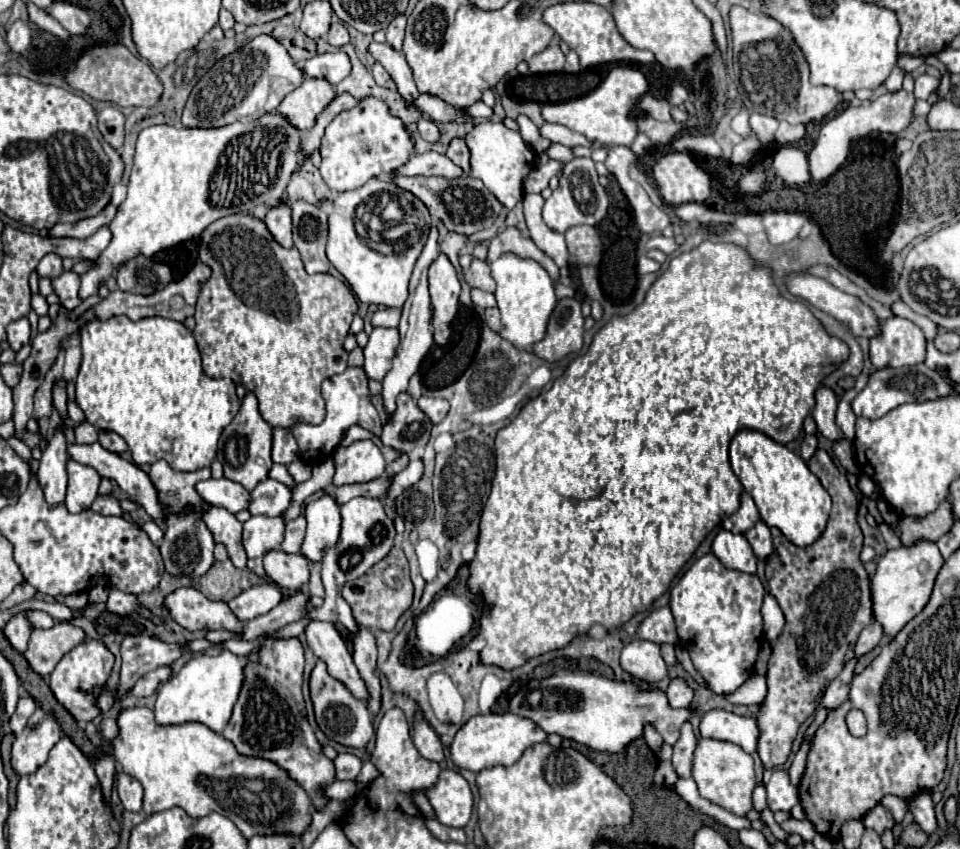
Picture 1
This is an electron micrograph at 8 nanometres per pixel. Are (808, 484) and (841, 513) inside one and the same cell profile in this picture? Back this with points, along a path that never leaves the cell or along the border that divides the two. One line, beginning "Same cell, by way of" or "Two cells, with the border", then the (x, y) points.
Two cells, with the border (814, 542), (820, 538), (824, 529), (826, 529), (832, 502), (830, 494), (824, 489), (818, 477), (810, 471), (807, 462)

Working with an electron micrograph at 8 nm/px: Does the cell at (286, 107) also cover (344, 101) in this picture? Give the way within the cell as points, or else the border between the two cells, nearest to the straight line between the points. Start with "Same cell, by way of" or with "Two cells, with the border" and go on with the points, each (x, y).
Two cells, with the border (304, 133), (312, 129), (314, 123), (316, 122), (316, 117), (328, 106), (328, 103), (330, 103), (330, 101), (334, 99), (336, 93)

